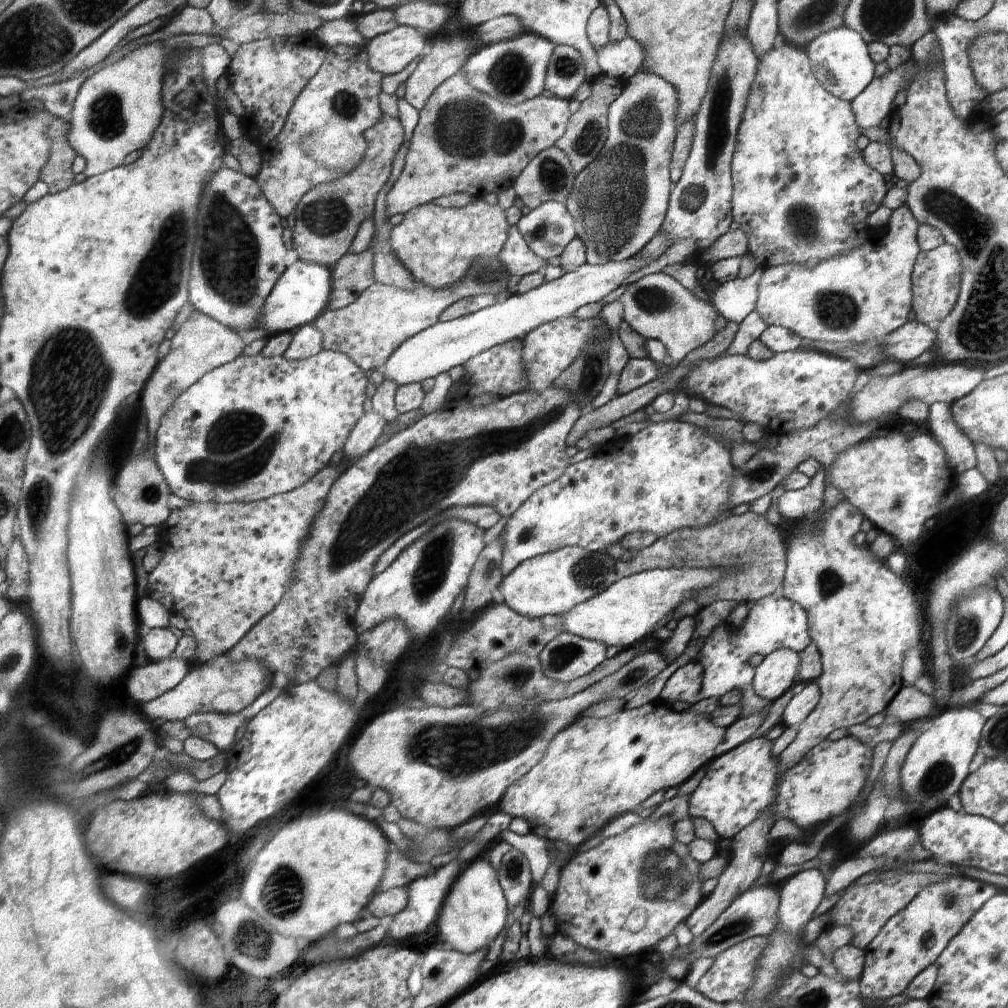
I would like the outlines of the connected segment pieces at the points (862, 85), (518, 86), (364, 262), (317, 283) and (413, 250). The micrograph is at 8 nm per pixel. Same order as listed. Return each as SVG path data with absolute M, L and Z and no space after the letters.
M840 26L828 30L818 39L812 40L805 51L811 59L812 70L823 83L824 88L840 97L840 100L848 100L850 103L852 99L858 98L863 91L866 91L875 79L875 62L870 54L870 46L855 29Z
M526 32L516 38L483 46L463 64L462 70L468 73L478 92L510 104L522 104L545 90L547 68L554 52L555 44L551 40Z
M370 240L364 252L348 252L332 269L334 290L331 296L331 308L338 310L352 304L359 296L375 283L374 246L376 240Z
M301 261L292 264L283 272L282 278L275 284L274 290L264 303L263 318L260 319L260 328L268 330L271 334L288 331L295 331L298 326L310 325L318 318L322 308L328 304L328 294L330 294L330 272L318 263Z
M479 198L468 206L443 207L430 202L406 212L401 224L392 227L388 242L416 283L440 290L460 284L472 264L495 258L504 248L510 230L506 211L498 203L488 204Z

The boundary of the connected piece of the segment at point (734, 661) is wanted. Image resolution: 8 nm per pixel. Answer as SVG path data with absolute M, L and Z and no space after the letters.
M780 593L769 594L750 604L744 626L732 628L725 623L714 628L712 634L704 640L697 658L704 668L702 688L700 688L698 698L694 702L673 702L669 706L674 711L685 711L702 699L715 697L716 700L720 700L728 692L740 688L742 698L739 704L742 706L742 715L766 712L769 710L770 702L758 697L752 686L756 676L756 668L752 668L750 663L752 656L760 654L764 657L771 651L778 651L780 648L801 653L811 643L810 621L803 605L788 600Z

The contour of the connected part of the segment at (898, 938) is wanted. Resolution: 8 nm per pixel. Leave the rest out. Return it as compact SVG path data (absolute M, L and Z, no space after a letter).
M954 876L926 886L915 896L914 902L895 915L863 950L864 964L859 978L862 994L870 1000L884 1002L904 993L915 976L936 962L948 942L995 894L995 885Z

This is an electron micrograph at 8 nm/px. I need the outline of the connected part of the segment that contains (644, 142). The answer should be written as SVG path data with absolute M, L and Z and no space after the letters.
M640 69L625 81L625 90L611 104L607 120L610 134L599 158L575 175L566 206L574 218L576 234L586 249L586 264L604 265L638 255L660 232L668 194L671 194L671 159L678 137L680 90L654 72Z

